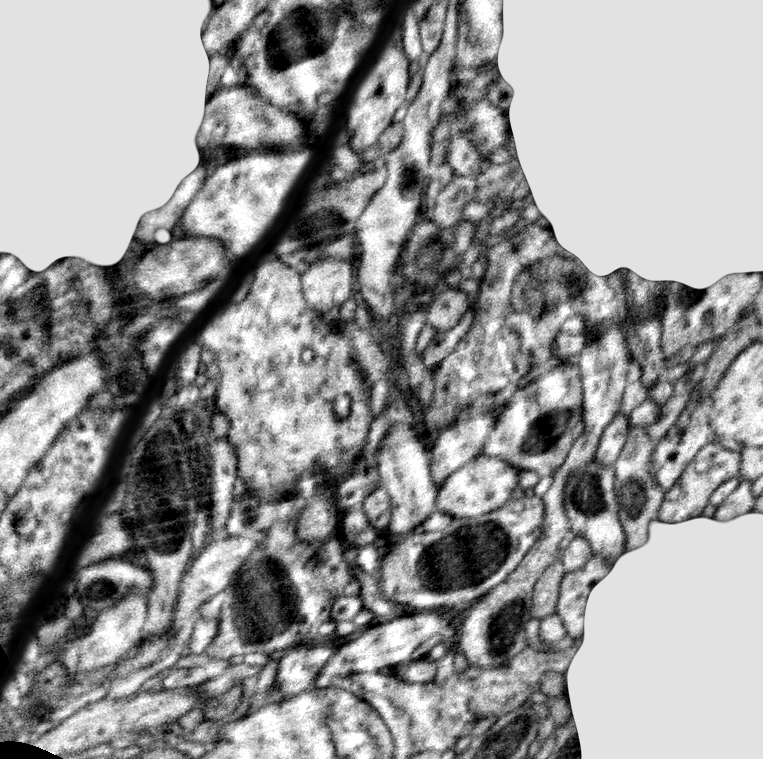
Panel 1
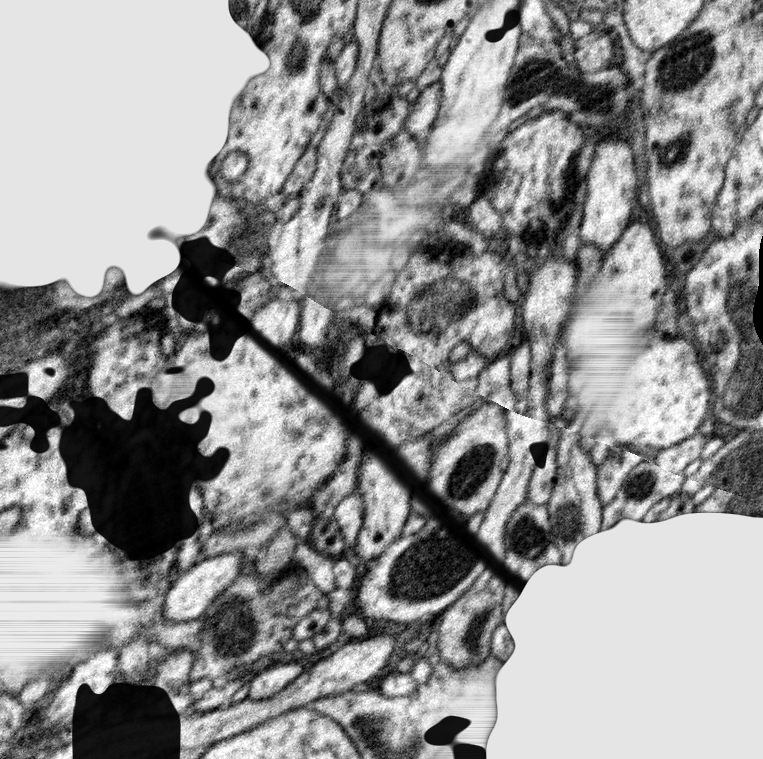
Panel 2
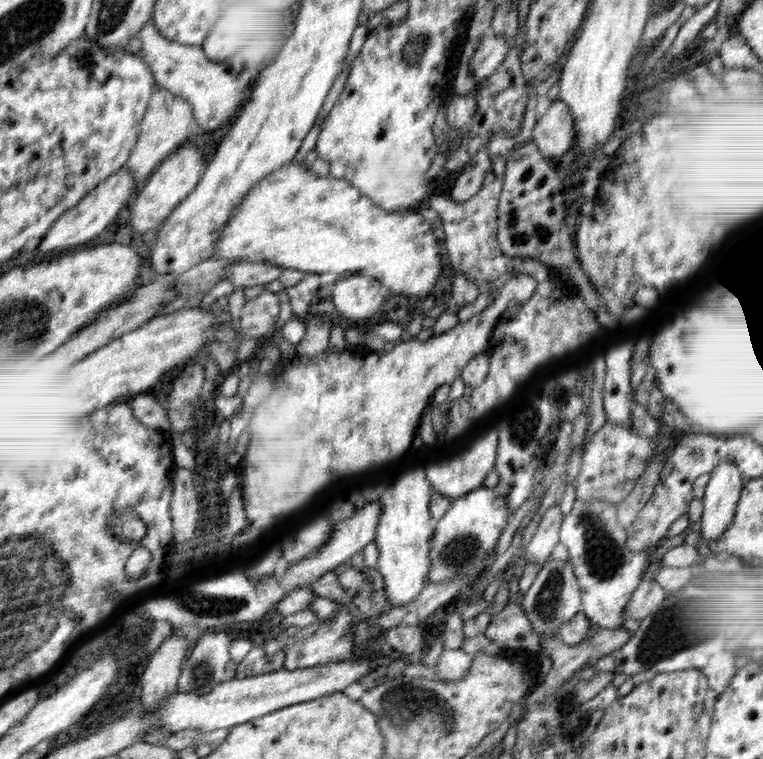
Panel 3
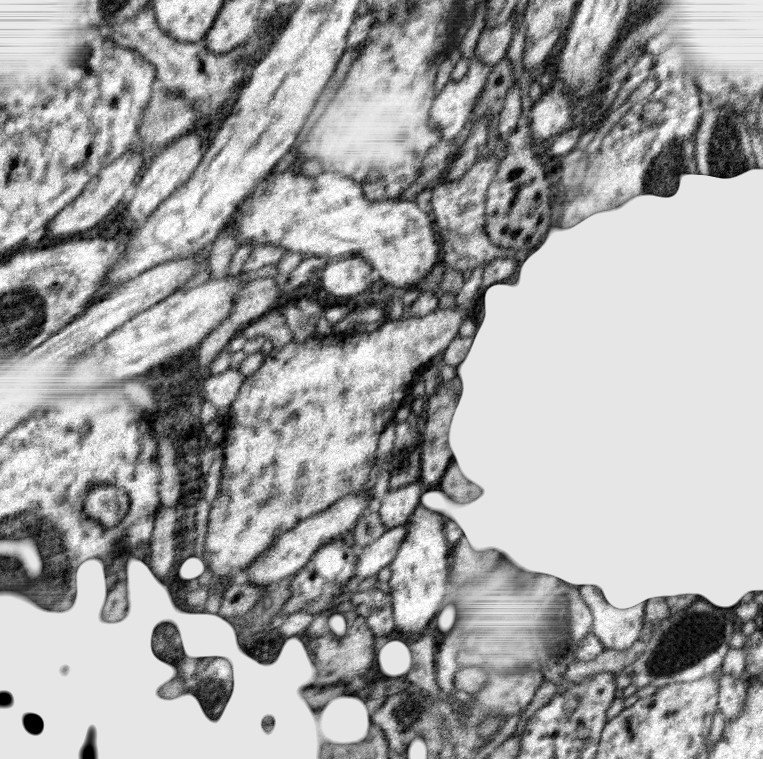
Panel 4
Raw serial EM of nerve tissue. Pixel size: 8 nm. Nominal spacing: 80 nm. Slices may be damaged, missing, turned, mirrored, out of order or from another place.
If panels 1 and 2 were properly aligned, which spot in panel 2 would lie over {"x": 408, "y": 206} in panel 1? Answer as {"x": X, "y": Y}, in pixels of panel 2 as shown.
{"x": 320, "y": 234}

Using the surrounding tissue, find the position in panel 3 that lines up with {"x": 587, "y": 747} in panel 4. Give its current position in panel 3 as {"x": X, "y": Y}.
{"x": 580, "y": 736}

